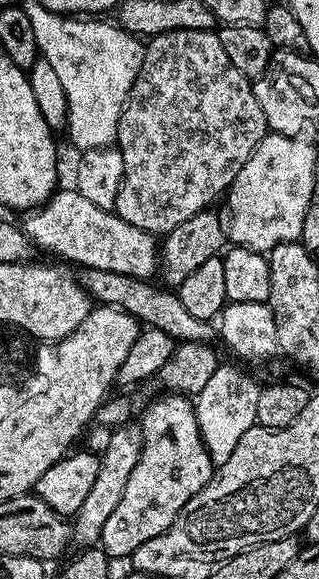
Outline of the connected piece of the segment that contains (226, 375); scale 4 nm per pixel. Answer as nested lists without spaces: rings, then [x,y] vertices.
[[[221,364],[203,390],[195,395],[199,432],[214,464],[227,461],[231,452],[235,452],[235,444],[243,440],[243,432],[257,425],[255,408],[259,405],[261,388],[262,383],[256,382],[247,371]]]

